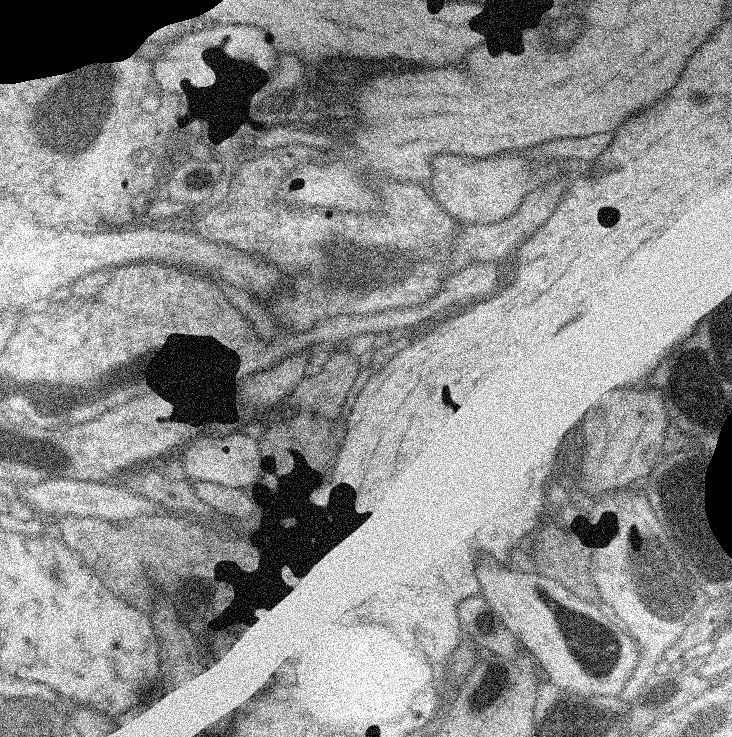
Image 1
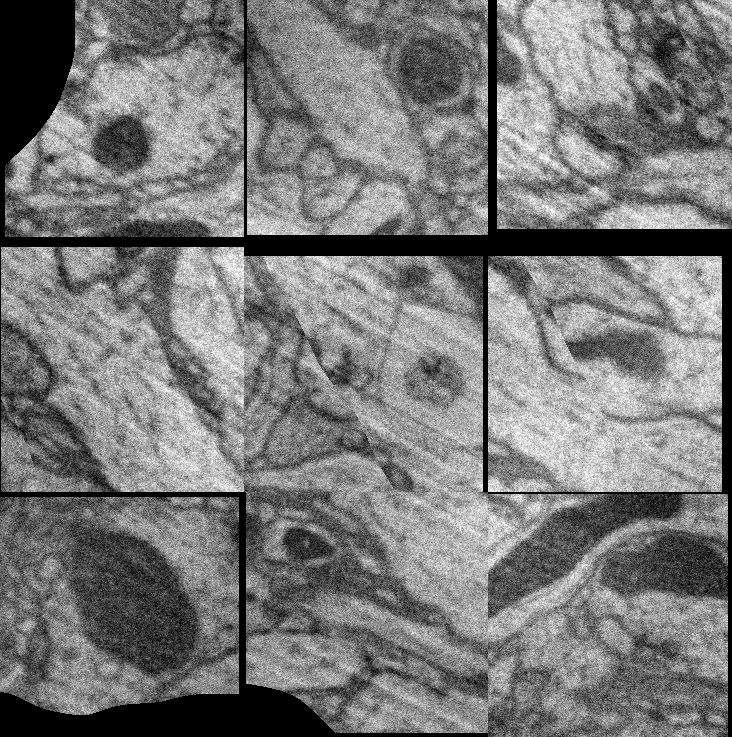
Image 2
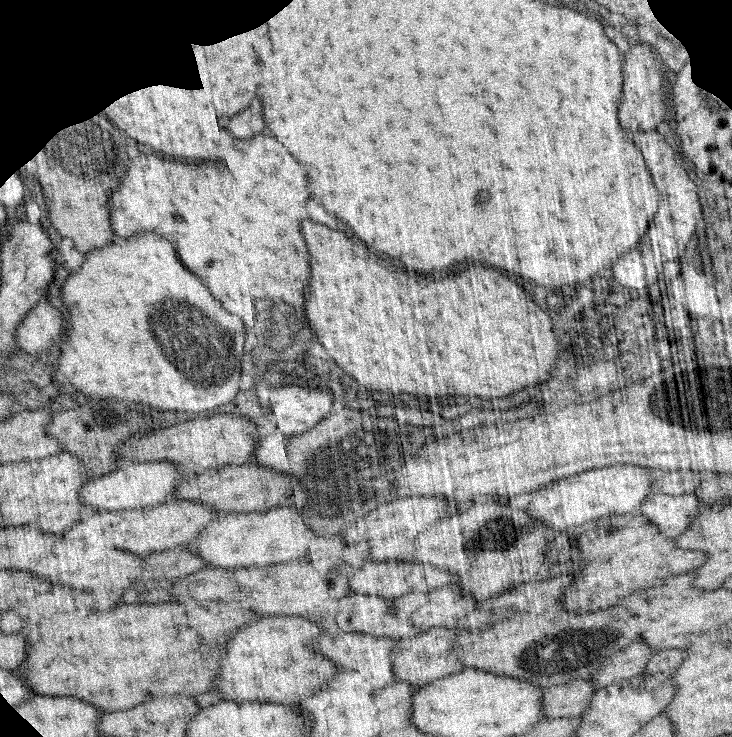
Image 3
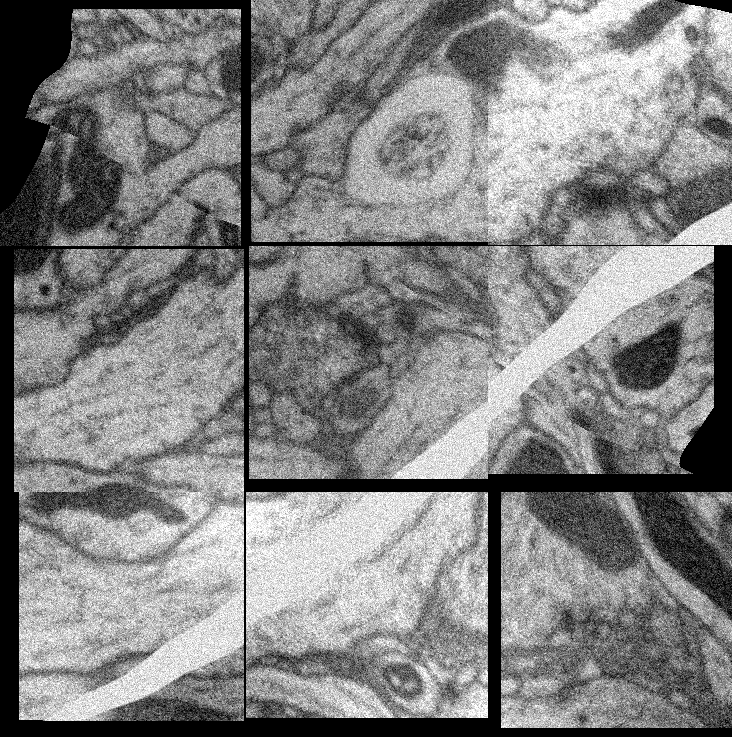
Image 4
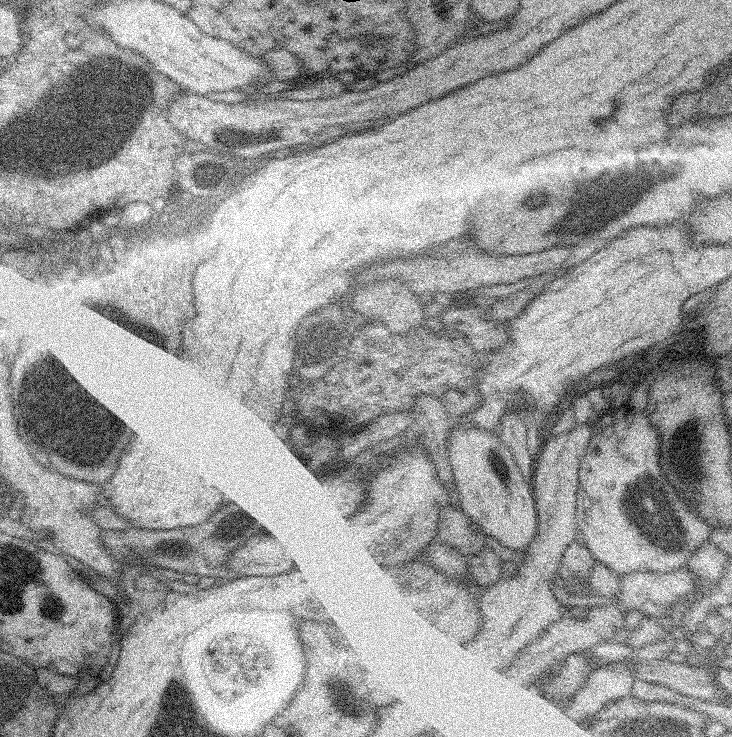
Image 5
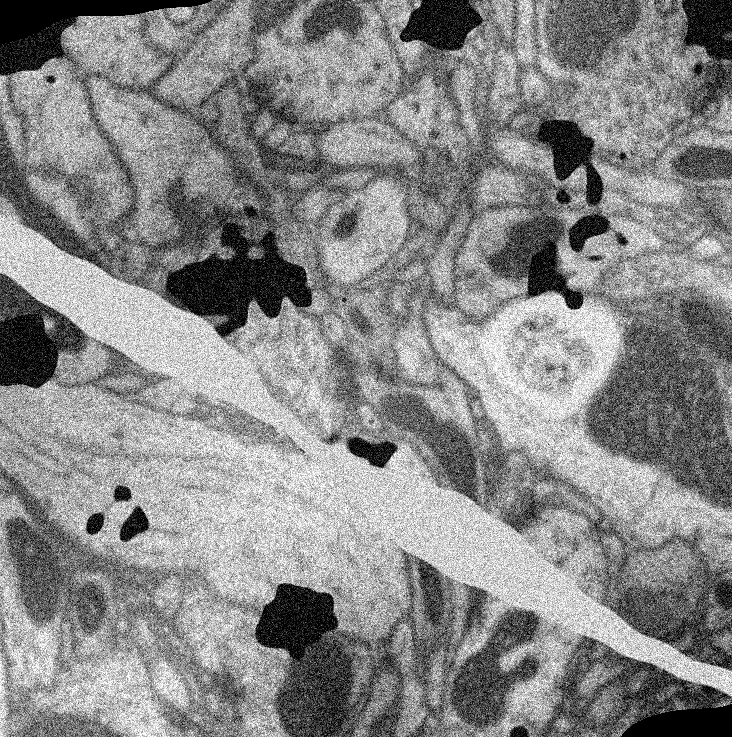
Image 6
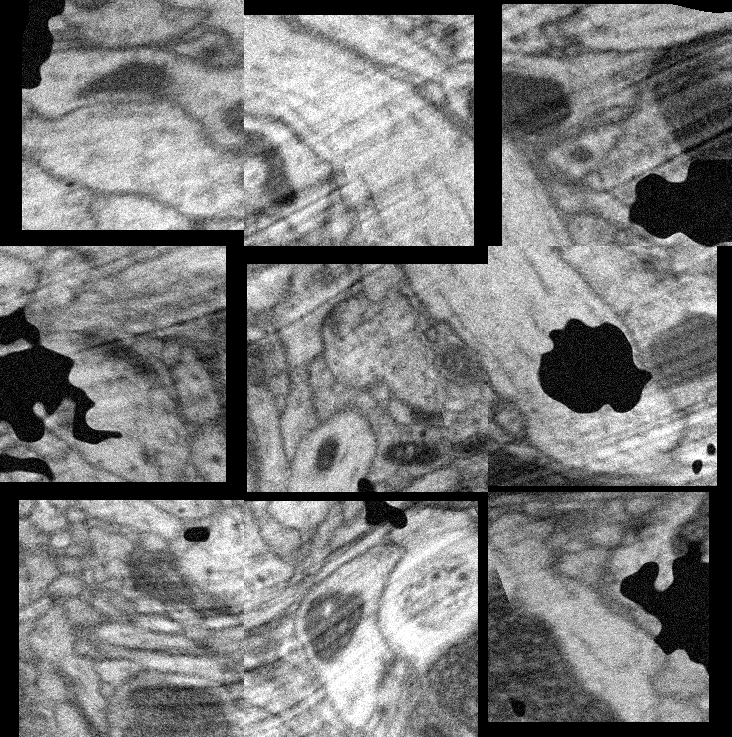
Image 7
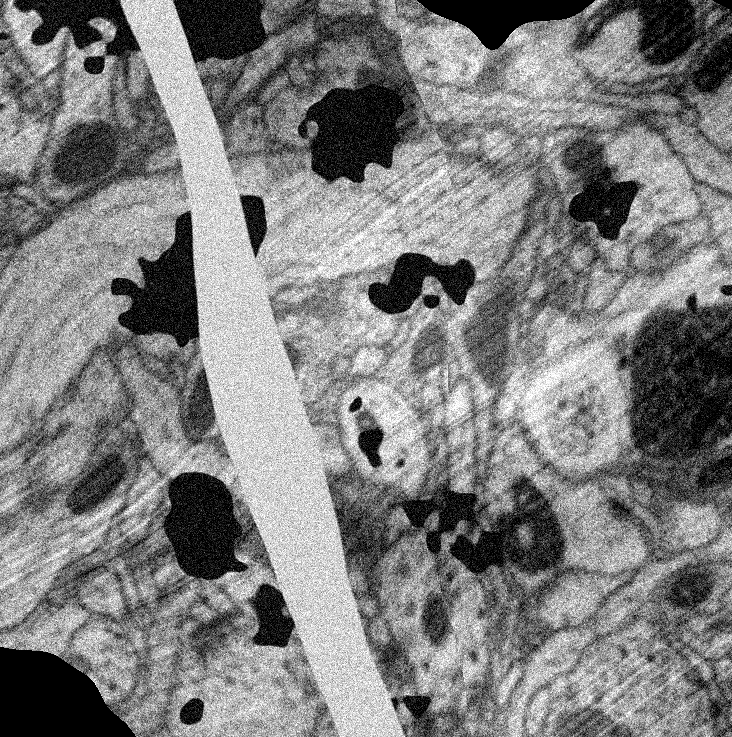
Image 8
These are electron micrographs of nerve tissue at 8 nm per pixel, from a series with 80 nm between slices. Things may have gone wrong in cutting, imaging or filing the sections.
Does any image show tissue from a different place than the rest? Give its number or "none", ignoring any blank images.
3

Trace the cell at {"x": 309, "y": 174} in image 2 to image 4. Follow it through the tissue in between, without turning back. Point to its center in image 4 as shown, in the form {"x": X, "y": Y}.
{"x": 283, "y": 159}

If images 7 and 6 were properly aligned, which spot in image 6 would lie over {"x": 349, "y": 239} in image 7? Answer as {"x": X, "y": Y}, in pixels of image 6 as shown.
{"x": 136, "y": 389}

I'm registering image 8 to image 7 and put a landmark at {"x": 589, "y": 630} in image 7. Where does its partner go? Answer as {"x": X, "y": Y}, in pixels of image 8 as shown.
{"x": 676, "y": 289}

